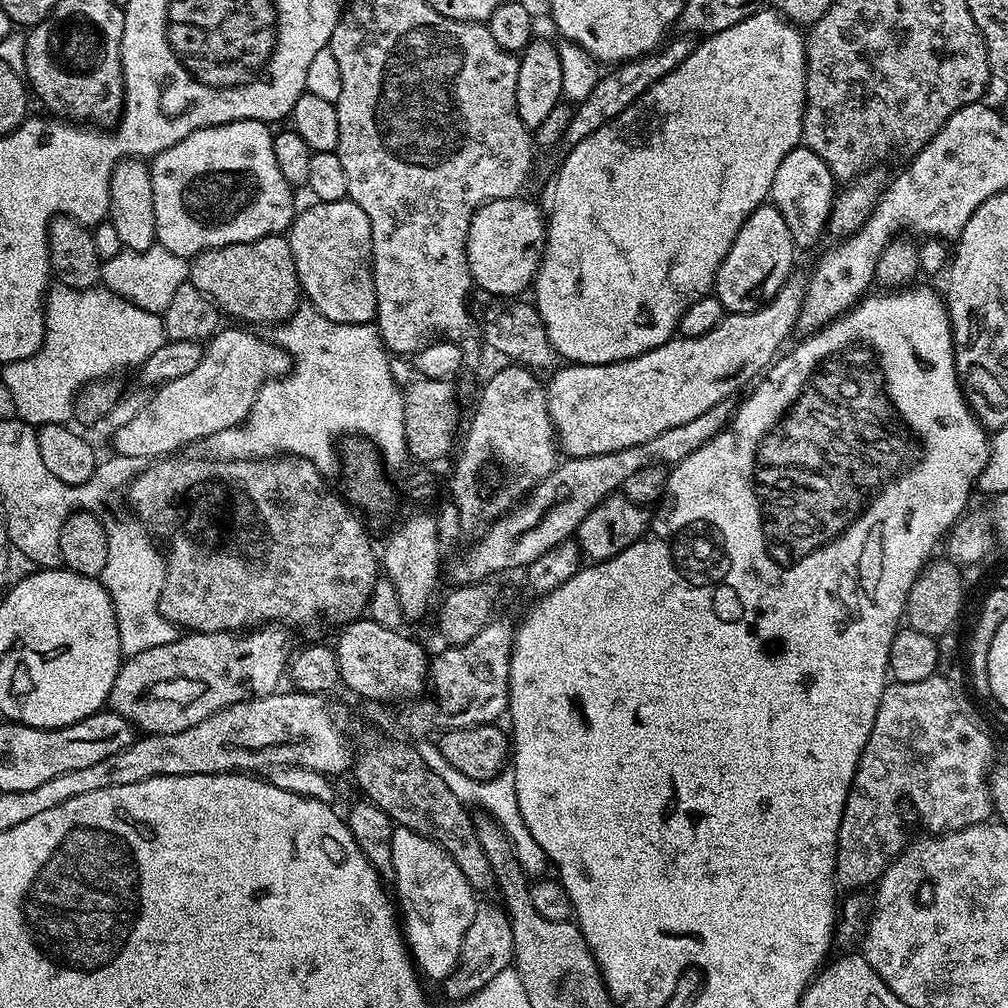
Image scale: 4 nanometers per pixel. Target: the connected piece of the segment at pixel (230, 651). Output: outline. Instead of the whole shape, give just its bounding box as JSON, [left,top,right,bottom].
[107,626,290,734]

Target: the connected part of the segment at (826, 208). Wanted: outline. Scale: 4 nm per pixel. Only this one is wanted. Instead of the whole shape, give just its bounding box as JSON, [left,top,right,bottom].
[770,146,837,250]

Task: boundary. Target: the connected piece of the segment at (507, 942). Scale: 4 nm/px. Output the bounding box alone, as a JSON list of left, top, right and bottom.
[443,903,513,1002]

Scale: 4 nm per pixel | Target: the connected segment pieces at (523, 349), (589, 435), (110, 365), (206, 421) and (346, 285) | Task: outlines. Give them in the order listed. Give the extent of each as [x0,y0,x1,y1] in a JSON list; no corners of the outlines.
[[472,291,556,370],[546,274,805,457],[2,282,168,425],[112,326,292,462],[288,198,377,325]]

